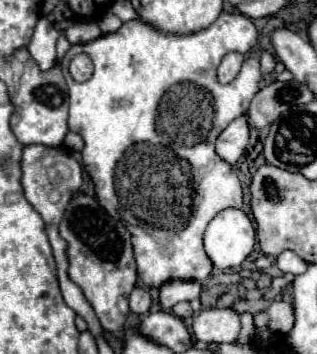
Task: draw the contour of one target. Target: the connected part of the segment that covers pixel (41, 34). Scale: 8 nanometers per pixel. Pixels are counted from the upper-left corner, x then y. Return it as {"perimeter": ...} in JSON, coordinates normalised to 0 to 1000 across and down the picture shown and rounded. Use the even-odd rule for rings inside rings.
{"perimeter":[[[142,51],[123,56],[117,79],[110,79],[110,96],[98,107],[98,124],[91,124],[91,153],[104,158],[104,169],[117,175],[117,186],[129,198],[155,198],[174,186],[174,119],[180,119],[180,85],[167,79],[161,62],[148,62]]]}

